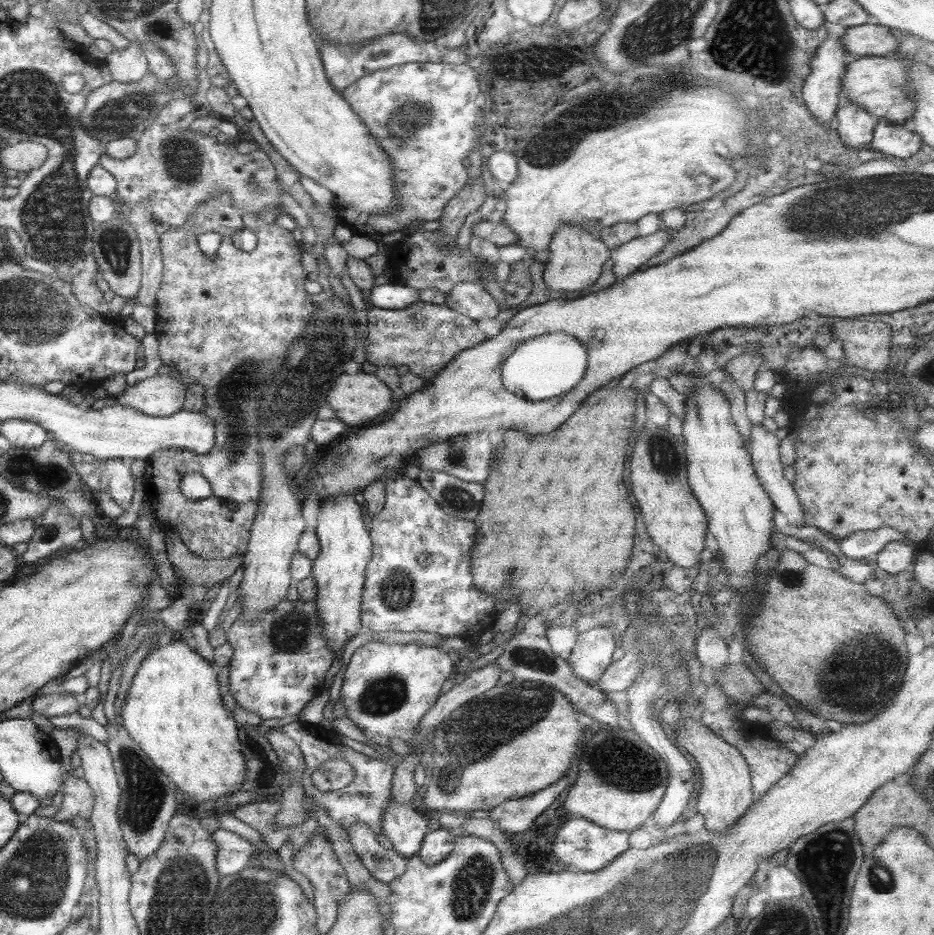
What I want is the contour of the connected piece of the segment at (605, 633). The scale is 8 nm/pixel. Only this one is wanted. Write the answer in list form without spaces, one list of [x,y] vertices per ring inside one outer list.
[[[608,625],[579,632],[568,663],[579,679],[596,686],[600,675],[612,664],[612,653],[619,645]]]

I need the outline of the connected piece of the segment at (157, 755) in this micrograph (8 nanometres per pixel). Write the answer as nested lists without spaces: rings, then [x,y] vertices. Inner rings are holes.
[[[176,636],[174,643],[164,640],[159,646],[152,648],[148,652],[148,656],[144,656],[144,660],[140,662],[140,668],[136,670],[121,710],[122,725],[124,725],[124,730],[131,740],[148,756],[155,769],[159,769],[174,784],[178,793],[189,797],[190,802],[193,801],[194,803],[209,800],[212,804],[219,804],[224,796],[236,792],[246,779],[246,760],[238,739],[238,724],[234,720],[233,714],[228,712],[222,703],[222,689],[218,684],[218,679],[216,679],[218,671],[218,666],[215,666],[213,662],[208,662],[198,652],[191,650],[185,641],[179,640]]]

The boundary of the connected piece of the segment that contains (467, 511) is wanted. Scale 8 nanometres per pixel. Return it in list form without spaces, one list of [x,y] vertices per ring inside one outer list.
[[[421,470],[417,483],[450,516],[474,521],[484,498],[483,484],[464,482],[438,471]]]

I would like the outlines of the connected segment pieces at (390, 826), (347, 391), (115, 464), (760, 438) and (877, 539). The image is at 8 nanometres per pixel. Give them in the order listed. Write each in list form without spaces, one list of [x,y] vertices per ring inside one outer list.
[[[390,800],[383,815],[382,833],[392,842],[393,850],[408,859],[420,850],[428,823],[410,802],[398,805]]]
[[[344,373],[338,376],[332,385],[326,394],[327,405],[330,405],[330,408],[336,412],[337,418],[342,420],[349,430],[378,422],[378,418],[382,418],[392,408],[392,390],[374,374],[356,373],[354,376],[348,376],[348,373]]]
[[[68,451],[73,468],[80,475],[87,491],[106,492],[126,510],[134,498],[134,482],[130,465],[132,459],[99,460],[89,454]]]
[[[752,424],[750,428],[750,449],[749,453],[752,459],[752,466],[754,467],[756,476],[760,480],[760,484],[764,487],[766,493],[776,509],[780,510],[787,519],[786,522],[790,527],[804,527],[804,509],[800,505],[800,499],[796,497],[796,489],[794,485],[786,477],[784,477],[785,465],[780,461],[780,452],[778,445],[780,444],[781,433],[772,433],[763,425]]]
[[[882,527],[871,531],[860,531],[845,540],[839,539],[838,546],[846,558],[865,560],[870,554],[878,554],[890,542],[907,542],[900,531],[892,527]]]

